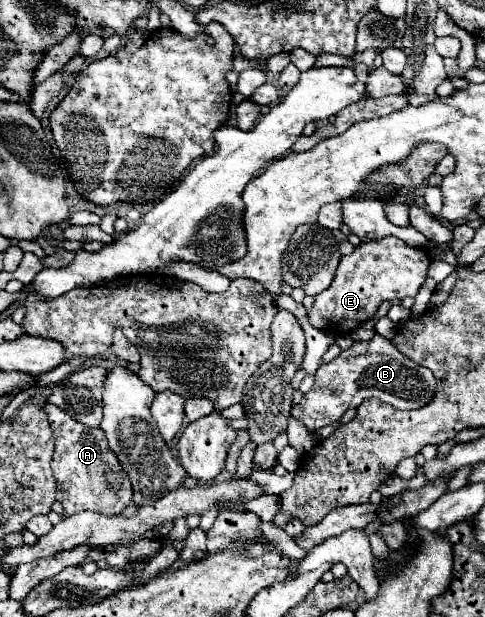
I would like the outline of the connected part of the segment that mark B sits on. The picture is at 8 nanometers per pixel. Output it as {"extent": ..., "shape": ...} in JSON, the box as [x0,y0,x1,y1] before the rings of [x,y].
{"extent":[292,333,434,433],"shape":[[[376,333],[370,341],[354,341],[354,345],[344,349],[334,361],[320,365],[314,377],[314,389],[310,389],[302,401],[292,407],[292,417],[304,423],[310,433],[316,433],[326,425],[338,423],[348,409],[358,407],[366,399],[376,397],[396,409],[408,409],[408,403],[416,403],[412,409],[418,409],[422,403],[430,403],[434,393],[434,373],[398,353],[390,339]]]}

